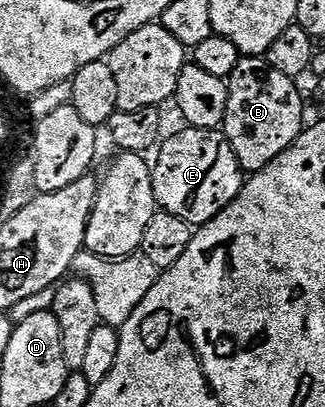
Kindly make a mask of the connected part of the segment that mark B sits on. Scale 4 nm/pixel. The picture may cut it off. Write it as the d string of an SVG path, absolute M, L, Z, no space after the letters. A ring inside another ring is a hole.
M239 56L236 63L236 71L228 79L230 90L228 91L228 111L224 132L240 167L247 174L253 175L268 167L272 159L276 159L288 146L294 144L294 140L301 135L304 128L302 121L302 93L298 90L299 82L293 77L284 75L268 63L265 56L247 57Z

